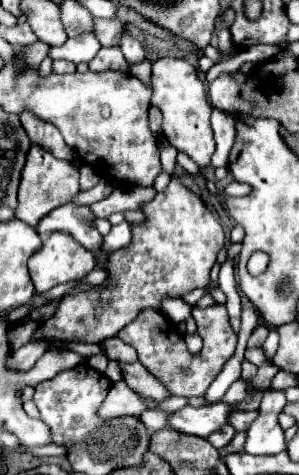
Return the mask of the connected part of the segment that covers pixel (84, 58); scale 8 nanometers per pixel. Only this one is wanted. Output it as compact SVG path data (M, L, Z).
M84 34L84 36L68 38L68 42L64 46L50 48L48 50L48 58L52 58L52 60L64 58L64 60L70 60L74 64L90 62L98 54L98 46L100 46L100 42L94 36Z

